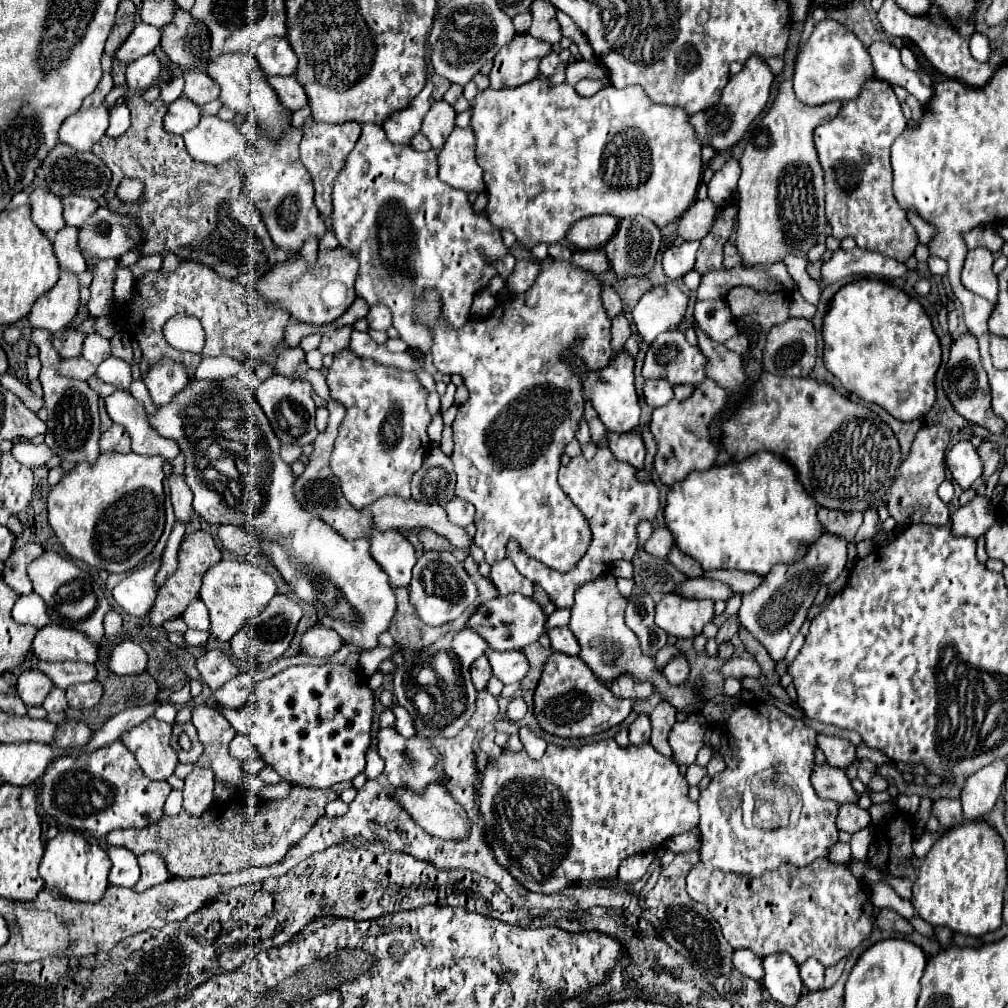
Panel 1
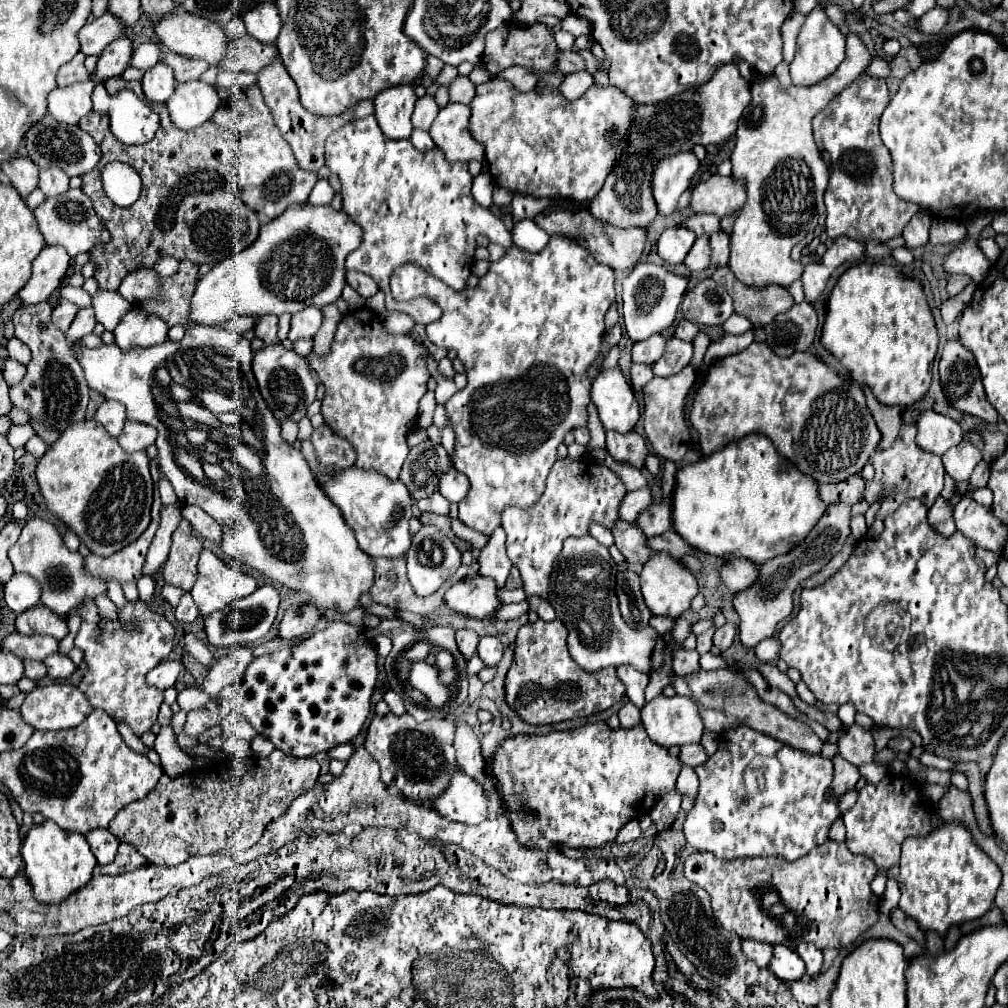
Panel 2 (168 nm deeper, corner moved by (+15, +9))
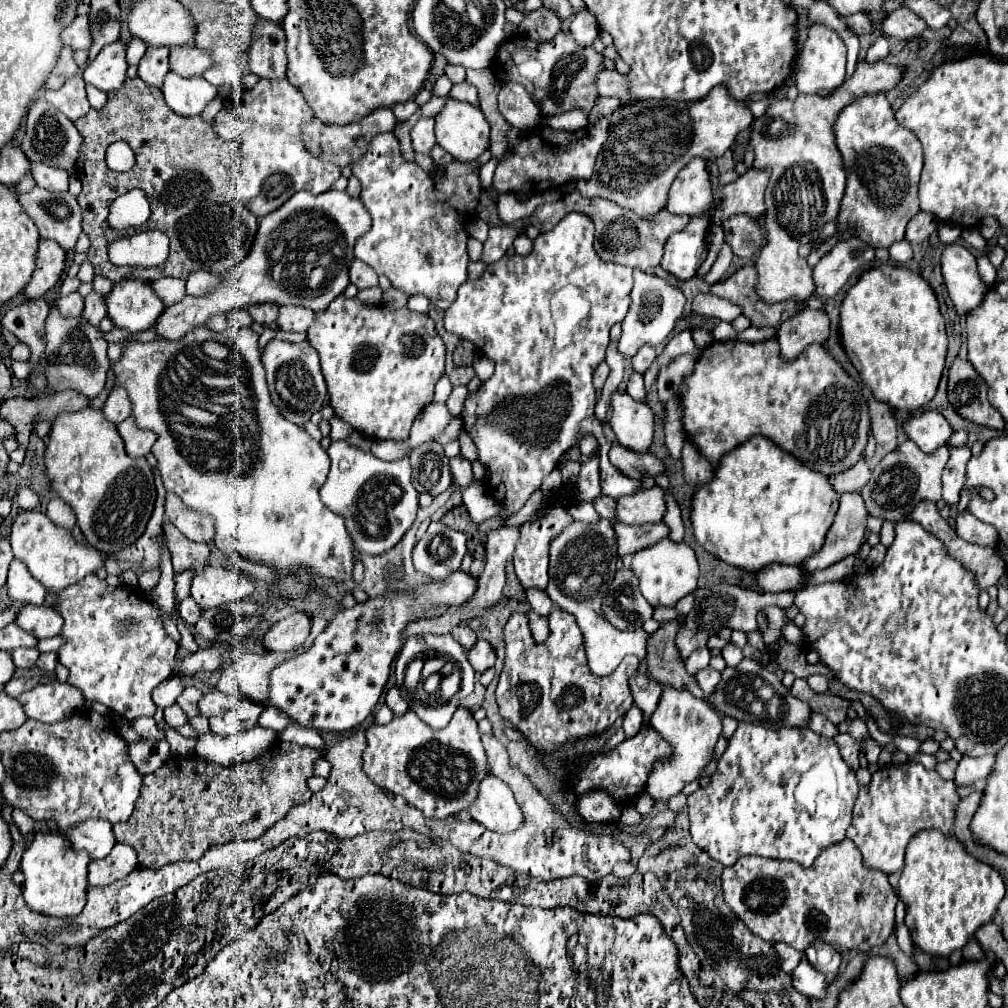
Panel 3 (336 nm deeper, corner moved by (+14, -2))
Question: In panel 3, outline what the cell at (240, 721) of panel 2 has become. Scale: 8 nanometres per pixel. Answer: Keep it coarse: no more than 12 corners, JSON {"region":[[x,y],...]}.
{"region":[[250,700],[210,718],[210,730],[220,736],[258,726],[262,706]]}

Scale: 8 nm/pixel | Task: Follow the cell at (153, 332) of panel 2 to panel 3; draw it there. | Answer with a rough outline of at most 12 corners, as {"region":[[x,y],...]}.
{"region":[[144,282],[112,288],[108,318],[128,334],[152,330],[164,304]]}

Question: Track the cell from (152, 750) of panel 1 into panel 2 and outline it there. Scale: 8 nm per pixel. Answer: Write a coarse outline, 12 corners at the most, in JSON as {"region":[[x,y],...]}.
{"region":[[93,599],[75,645],[93,709],[147,733],[163,689],[147,673],[173,647],[173,625],[143,601],[117,607]]}

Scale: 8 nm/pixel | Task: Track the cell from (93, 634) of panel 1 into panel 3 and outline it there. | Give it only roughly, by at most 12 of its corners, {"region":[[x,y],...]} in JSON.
{"region":[[22,512],[12,552],[58,596],[104,568],[46,514]]}

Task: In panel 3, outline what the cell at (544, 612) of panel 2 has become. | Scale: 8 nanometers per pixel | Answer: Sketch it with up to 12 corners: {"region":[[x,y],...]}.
{"region":[[528,590],[528,602],[536,614],[550,616],[554,606],[546,592]]}

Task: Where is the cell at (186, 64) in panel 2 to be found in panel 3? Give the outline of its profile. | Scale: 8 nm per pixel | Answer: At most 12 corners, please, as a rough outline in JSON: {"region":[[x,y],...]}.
{"region":[[200,48],[170,50],[170,70],[182,78],[202,76],[212,58]]}

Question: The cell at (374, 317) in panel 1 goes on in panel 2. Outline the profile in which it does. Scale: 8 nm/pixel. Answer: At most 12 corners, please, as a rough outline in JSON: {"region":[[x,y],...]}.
{"region":[[347,271],[349,283],[363,299],[379,291],[369,275]]}

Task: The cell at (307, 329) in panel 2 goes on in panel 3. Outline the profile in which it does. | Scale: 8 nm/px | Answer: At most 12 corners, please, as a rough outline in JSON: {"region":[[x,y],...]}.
{"region":[[302,306],[280,308],[284,332],[308,332],[314,312]]}

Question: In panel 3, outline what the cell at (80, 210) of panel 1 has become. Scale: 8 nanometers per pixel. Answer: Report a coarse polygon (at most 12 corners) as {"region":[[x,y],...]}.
{"region":[[32,166],[36,184],[50,192],[68,190],[68,174],[54,166]]}

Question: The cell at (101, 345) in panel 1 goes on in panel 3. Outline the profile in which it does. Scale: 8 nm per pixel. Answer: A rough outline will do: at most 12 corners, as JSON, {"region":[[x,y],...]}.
{"region":[[96,292],[84,300],[82,318],[100,326],[106,318],[106,302]]}

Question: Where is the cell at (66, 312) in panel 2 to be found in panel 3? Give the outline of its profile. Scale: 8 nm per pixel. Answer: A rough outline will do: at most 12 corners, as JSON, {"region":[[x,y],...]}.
{"region":[[78,292],[58,298],[56,308],[64,318],[78,318],[84,300]]}

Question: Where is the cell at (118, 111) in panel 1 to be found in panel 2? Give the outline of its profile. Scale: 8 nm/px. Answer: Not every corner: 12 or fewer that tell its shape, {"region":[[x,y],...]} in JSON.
{"region":[[103,83],[91,95],[123,143],[151,141],[159,115],[131,89],[109,95]]}

